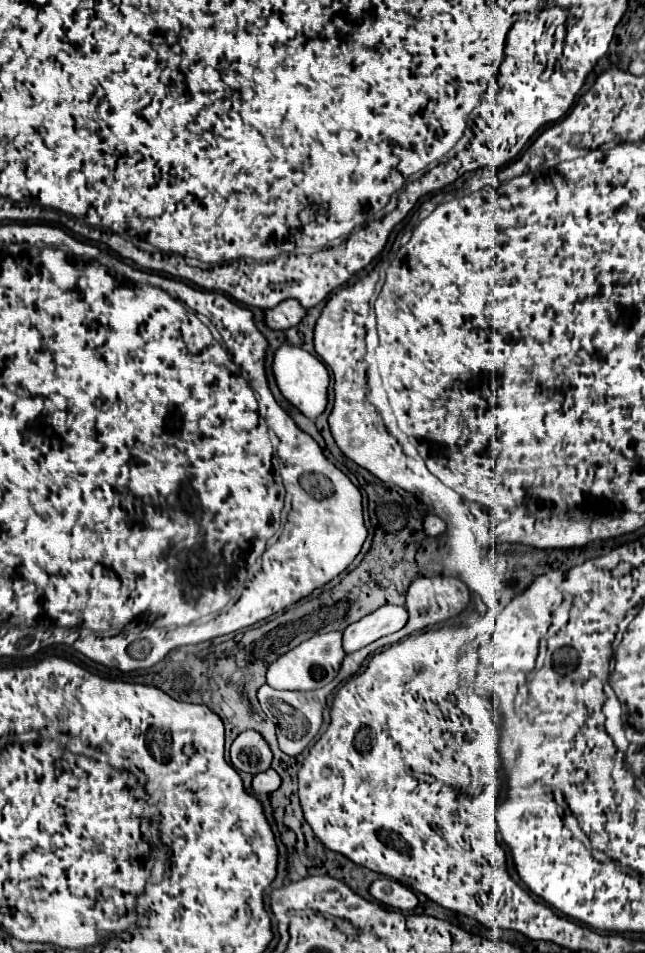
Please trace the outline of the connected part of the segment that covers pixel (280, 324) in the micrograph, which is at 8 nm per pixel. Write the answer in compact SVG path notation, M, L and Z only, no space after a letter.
M286 299L280 305L264 311L264 323L276 331L286 331L298 325L302 317L304 317L304 309L296 299Z

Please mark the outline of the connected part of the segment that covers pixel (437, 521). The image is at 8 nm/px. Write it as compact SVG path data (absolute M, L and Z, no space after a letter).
M426 515L424 517L424 531L426 531L426 535L434 537L434 535L440 535L444 529L446 529L446 525L444 525L444 521L440 517L436 517L436 515Z

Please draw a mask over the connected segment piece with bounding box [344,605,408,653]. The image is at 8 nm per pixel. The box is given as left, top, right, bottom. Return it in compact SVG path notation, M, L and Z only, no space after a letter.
M382 605L380 609L368 613L360 621L352 623L344 631L344 651L354 653L380 637L400 631L408 621L408 613L398 605Z

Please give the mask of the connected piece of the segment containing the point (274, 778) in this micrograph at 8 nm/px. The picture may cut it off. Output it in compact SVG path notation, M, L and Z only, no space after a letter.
M274 769L262 771L262 773L254 775L254 779L252 779L252 791L256 795L260 795L260 793L272 793L278 787L280 787L280 775Z

